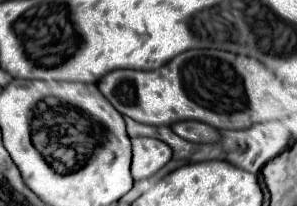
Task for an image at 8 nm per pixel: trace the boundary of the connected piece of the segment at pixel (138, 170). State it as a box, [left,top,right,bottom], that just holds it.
[131,137,173,179]

